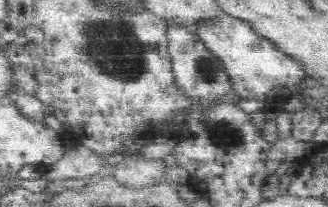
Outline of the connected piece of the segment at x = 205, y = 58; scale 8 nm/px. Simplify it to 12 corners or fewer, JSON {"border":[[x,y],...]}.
{"border":[[188,26],[166,33],[180,89],[210,101],[233,91],[226,64]]}

